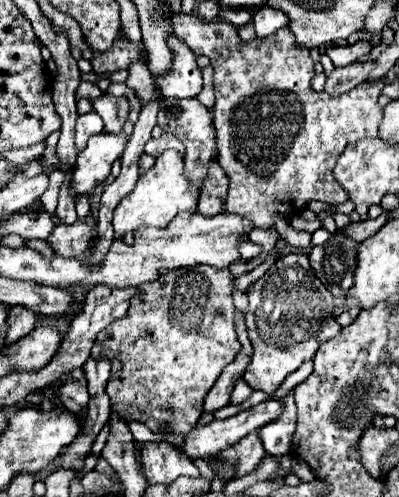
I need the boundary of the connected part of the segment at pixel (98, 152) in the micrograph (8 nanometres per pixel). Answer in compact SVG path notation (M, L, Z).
M102 132L88 140L88 146L78 152L72 178L72 194L92 192L110 176L112 162L118 160L128 144L126 132Z

